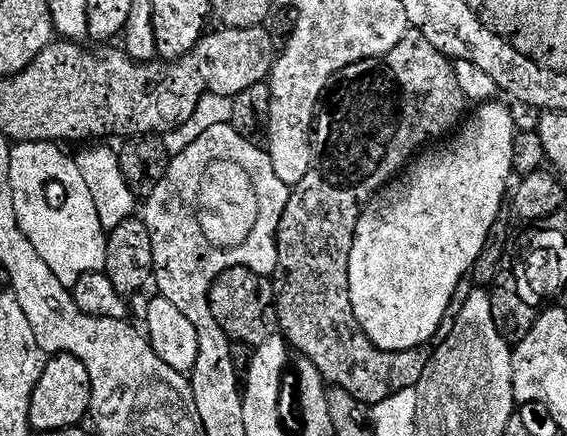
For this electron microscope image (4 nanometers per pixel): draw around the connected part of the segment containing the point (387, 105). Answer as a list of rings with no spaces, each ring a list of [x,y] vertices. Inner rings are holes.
[[[408,28],[393,51],[383,57],[353,63],[336,73],[317,106],[309,171],[305,179],[292,188],[275,236],[277,267],[273,284],[275,310],[279,316],[278,332],[298,356],[309,359],[313,367],[321,371],[328,386],[349,391],[349,395],[365,407],[381,403],[397,391],[415,388],[429,363],[432,350],[427,345],[418,345],[416,349],[405,351],[384,351],[368,339],[357,323],[349,299],[349,255],[353,251],[357,223],[363,208],[384,185],[403,172],[417,151],[436,139],[446,138],[464,120],[469,102],[457,85],[452,66],[447,56],[439,53],[425,35]]]

